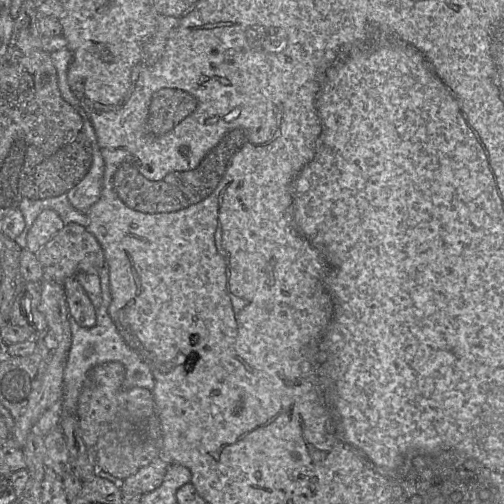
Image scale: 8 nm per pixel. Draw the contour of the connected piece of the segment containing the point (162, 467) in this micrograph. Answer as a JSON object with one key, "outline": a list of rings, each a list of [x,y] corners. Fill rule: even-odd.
{"outline":[[[158,457],[149,465],[140,468],[135,474],[125,479],[120,487],[125,494],[146,494],[161,485],[168,469],[168,462]]]}

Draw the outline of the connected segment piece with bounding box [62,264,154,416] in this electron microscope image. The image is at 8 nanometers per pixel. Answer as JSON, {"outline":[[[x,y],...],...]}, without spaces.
{"outline":[[[107,264],[100,269],[98,275],[101,281],[102,302],[97,310],[96,325],[91,328],[82,327],[69,315],[72,344],[64,370],[63,416],[64,414],[76,414],[78,398],[86,385],[89,373],[95,366],[102,363],[120,362],[123,364],[125,367],[125,378],[122,384],[122,391],[128,391],[134,387],[145,388],[149,391],[154,389],[154,377],[149,366],[143,361],[141,356],[124,341],[108,313],[112,297]]]}

